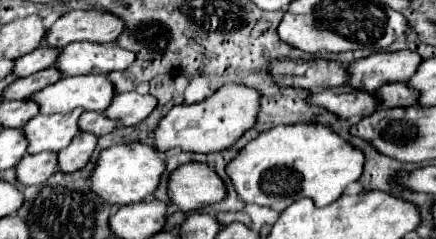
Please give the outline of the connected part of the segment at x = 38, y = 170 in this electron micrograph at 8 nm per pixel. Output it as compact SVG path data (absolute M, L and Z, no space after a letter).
M40 152L38 156L24 156L18 166L16 174L22 184L42 184L58 170L56 152Z

